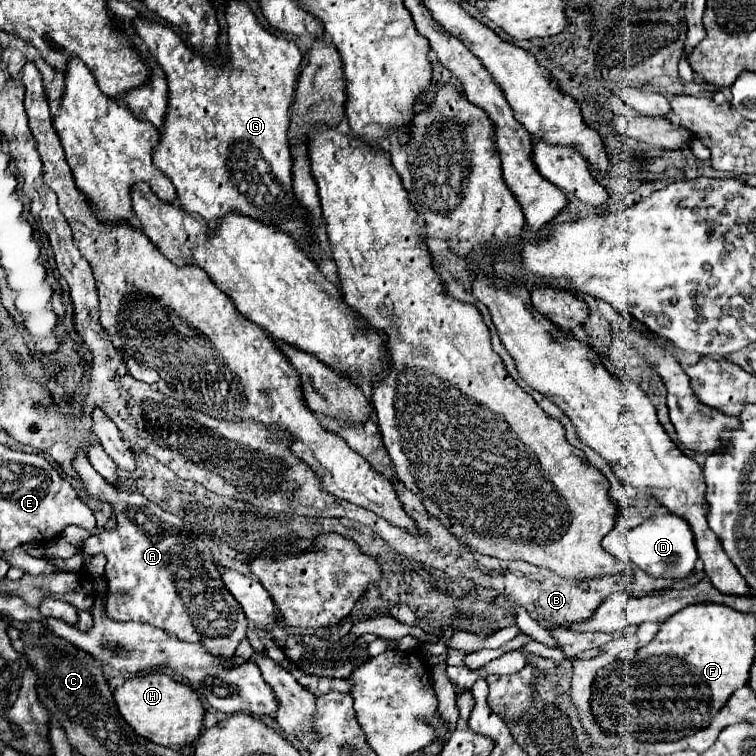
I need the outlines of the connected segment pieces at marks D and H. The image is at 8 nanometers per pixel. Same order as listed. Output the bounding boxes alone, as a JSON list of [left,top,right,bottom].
[[625,514,697,578],[113,672,203,748]]

